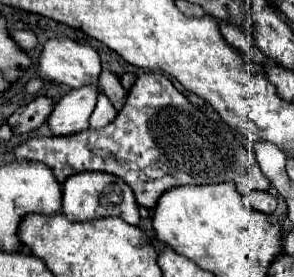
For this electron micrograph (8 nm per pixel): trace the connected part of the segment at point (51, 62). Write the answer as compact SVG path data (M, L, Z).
M66 37L44 43L40 55L40 75L44 79L70 85L72 89L94 85L102 91L98 85L100 71L100 57L92 47L80 45Z

